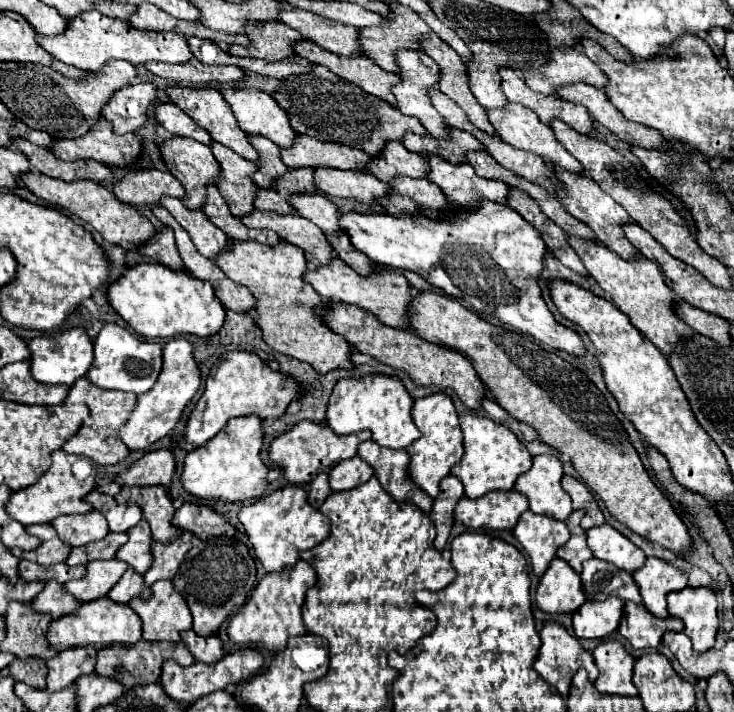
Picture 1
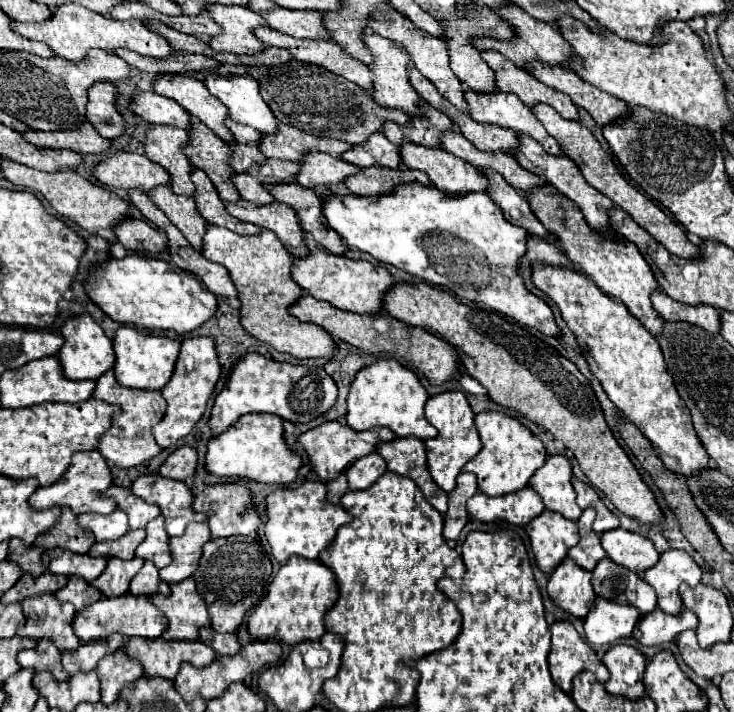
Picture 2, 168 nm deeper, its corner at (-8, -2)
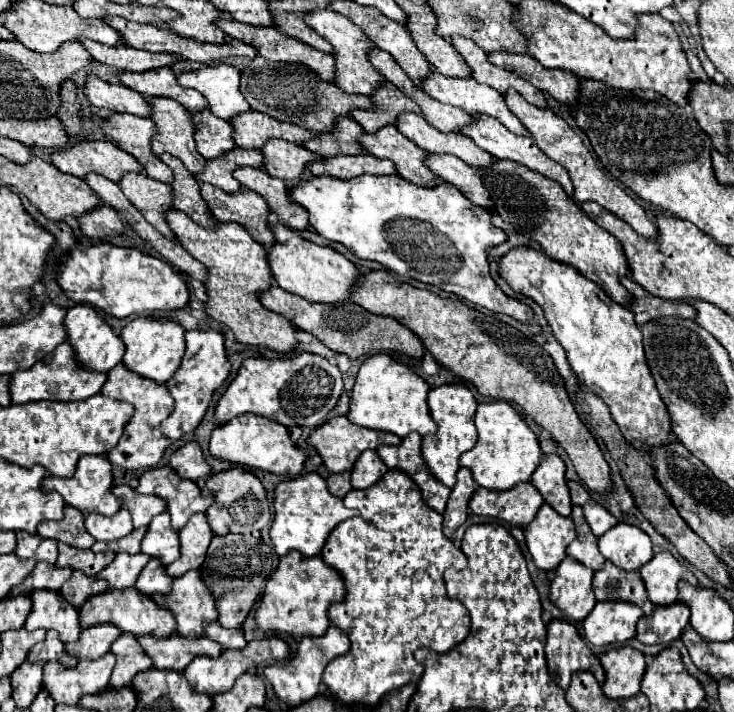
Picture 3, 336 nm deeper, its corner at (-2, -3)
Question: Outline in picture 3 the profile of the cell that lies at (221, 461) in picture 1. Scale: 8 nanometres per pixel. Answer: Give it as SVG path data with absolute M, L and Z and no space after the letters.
M239 415L231 419L225 425L215 427L211 441L209 441L209 453L217 459L243 465L249 469L261 469L275 475L287 475L297 477L303 471L303 461L307 459L307 453L303 453L299 447L295 447L289 439L287 427L283 427L277 421L271 421L261 415Z

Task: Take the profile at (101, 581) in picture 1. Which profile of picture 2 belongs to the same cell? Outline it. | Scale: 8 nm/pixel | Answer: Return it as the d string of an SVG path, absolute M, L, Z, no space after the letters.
M109 558L107 568L99 578L95 578L91 584L103 592L103 596L123 596L127 594L129 582L133 576L141 570L143 560L133 558L133 560L119 560L119 558Z

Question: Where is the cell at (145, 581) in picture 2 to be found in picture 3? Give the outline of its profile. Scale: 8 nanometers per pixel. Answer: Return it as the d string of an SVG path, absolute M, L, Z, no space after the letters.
M151 559L143 567L143 571L139 573L135 587L141 593L147 593L147 595L153 595L153 593L169 593L171 581L173 579L165 573L165 567L157 559Z

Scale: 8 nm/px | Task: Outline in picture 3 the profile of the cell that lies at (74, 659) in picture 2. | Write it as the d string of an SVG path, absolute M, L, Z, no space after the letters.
M97 625L93 629L81 631L79 641L65 645L65 651L69 653L69 657L75 657L77 661L81 659L101 659L107 651L109 645L121 635L121 631L115 629L115 625Z

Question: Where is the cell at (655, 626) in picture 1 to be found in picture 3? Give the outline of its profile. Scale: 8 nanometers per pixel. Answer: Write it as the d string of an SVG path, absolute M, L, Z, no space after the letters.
M681 601L669 607L655 607L655 611L647 617L643 615L637 623L637 639L645 645L653 645L657 641L673 641L681 635L685 625L689 623L689 607Z

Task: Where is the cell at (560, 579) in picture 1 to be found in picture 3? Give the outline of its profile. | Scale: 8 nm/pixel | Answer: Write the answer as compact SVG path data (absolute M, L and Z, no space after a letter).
M565 557L555 569L555 579L551 581L551 603L567 617L583 621L597 603L597 599L591 595L591 579L591 569L571 557Z

